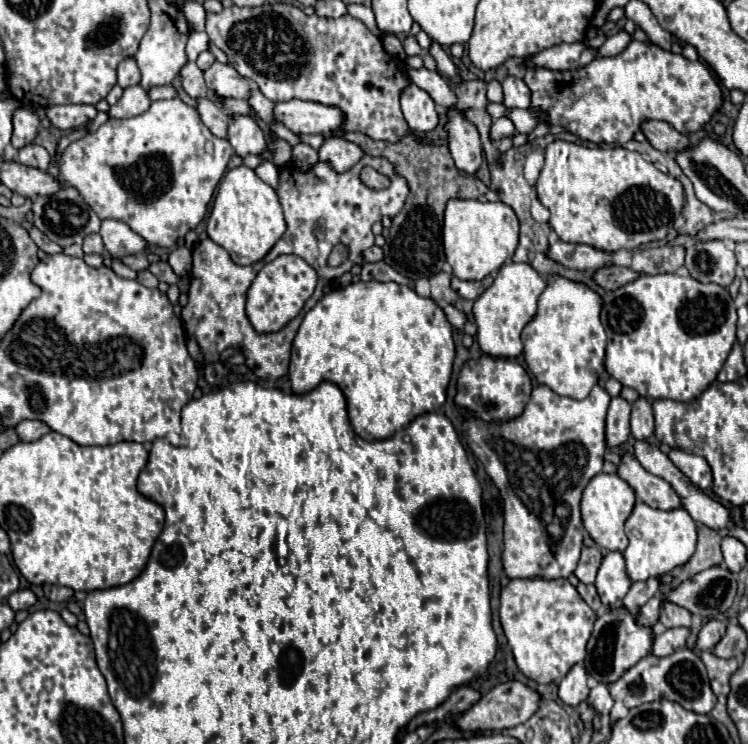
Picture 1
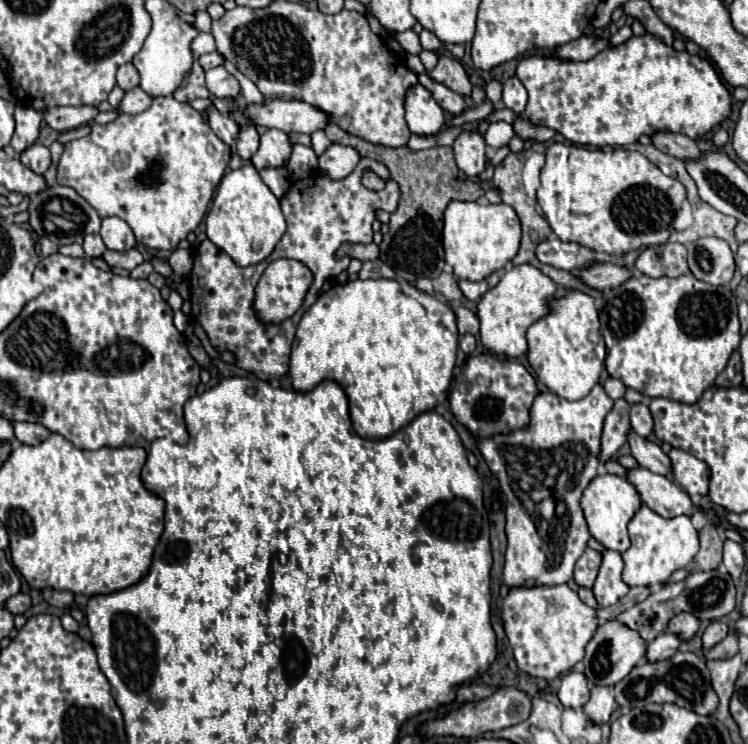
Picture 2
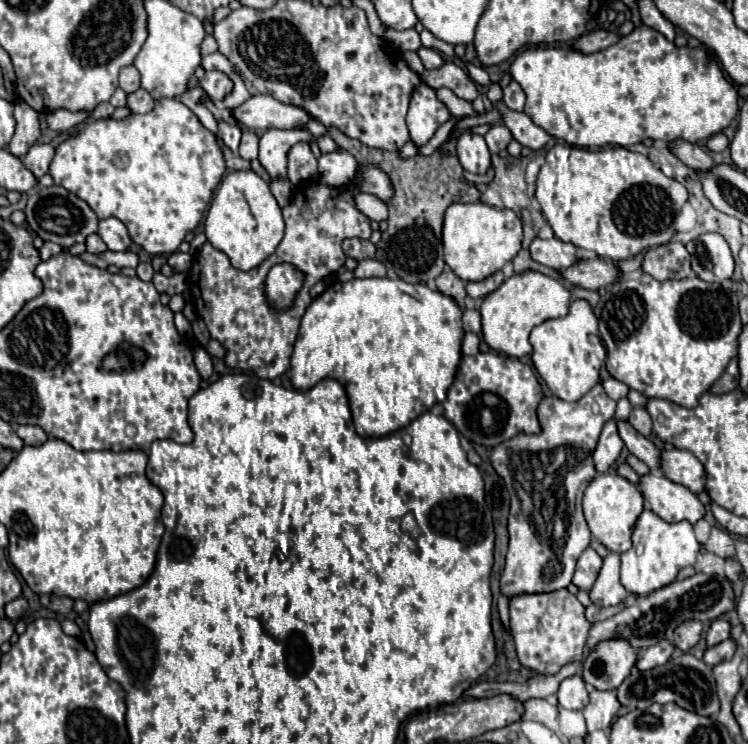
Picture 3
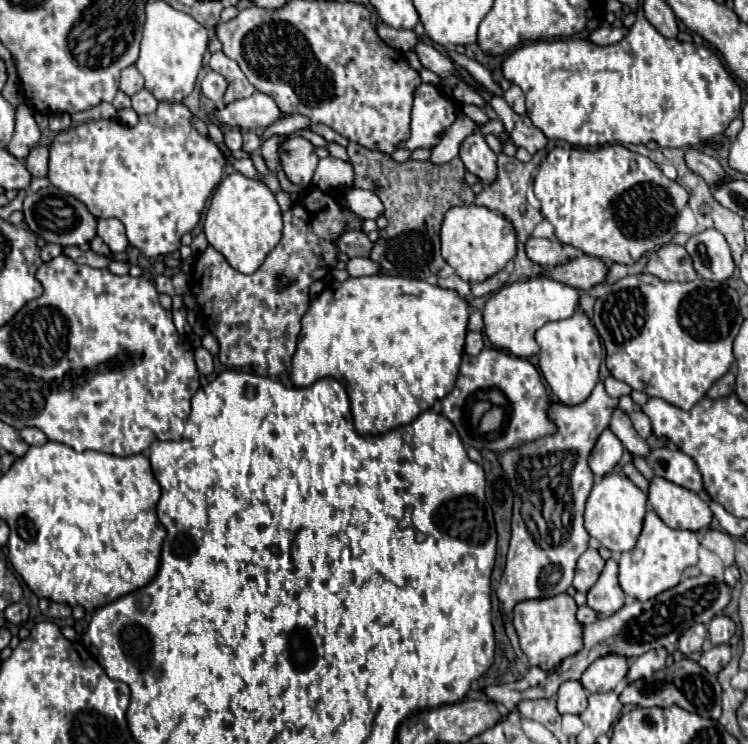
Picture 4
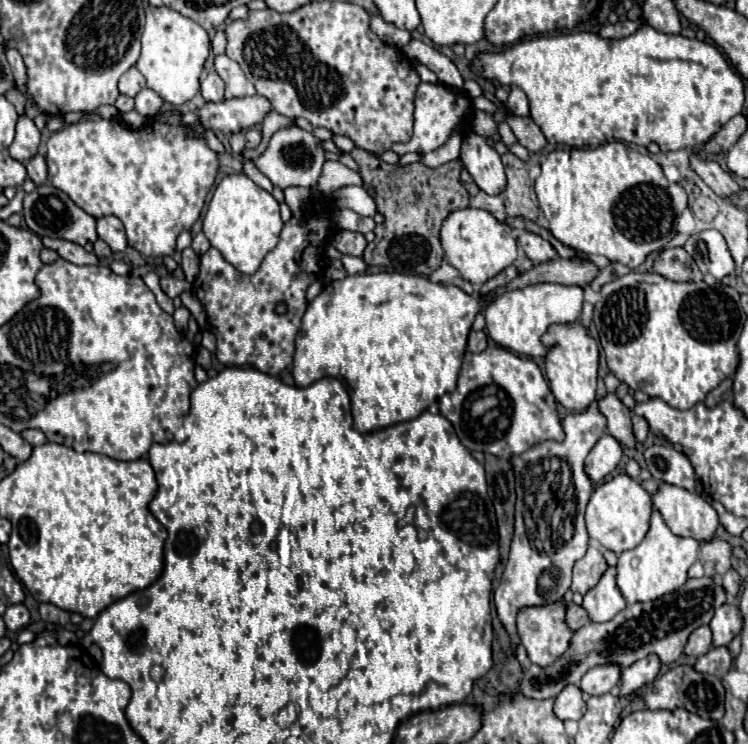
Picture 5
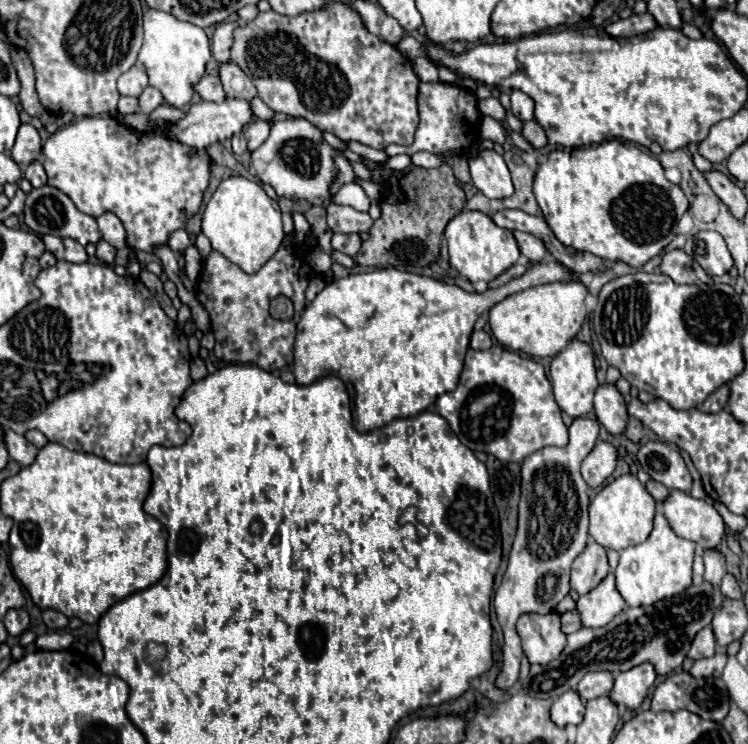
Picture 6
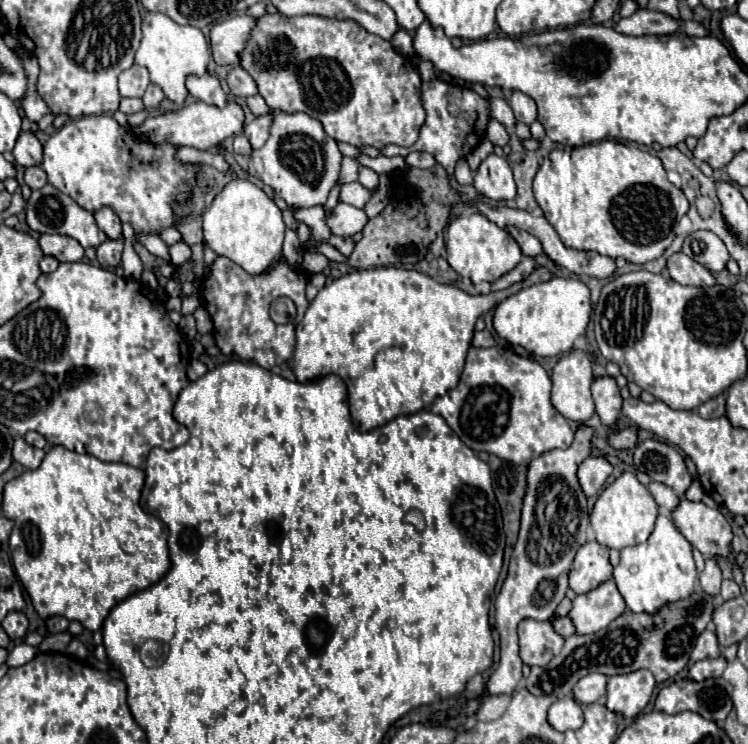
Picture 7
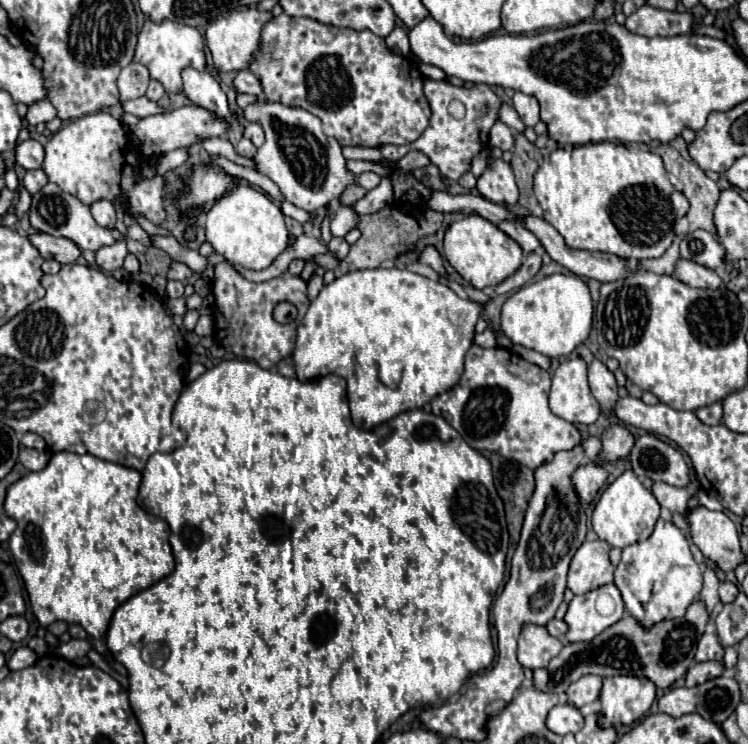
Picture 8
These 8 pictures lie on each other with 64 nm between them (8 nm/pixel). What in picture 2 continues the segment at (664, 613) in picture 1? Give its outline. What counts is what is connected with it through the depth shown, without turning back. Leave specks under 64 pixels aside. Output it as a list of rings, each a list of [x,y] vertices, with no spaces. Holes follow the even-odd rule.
[[[680,612],[680,616],[672,618],[672,624],[668,624],[670,632],[676,632],[682,636],[682,640],[688,640],[698,630],[698,620],[690,612]]]

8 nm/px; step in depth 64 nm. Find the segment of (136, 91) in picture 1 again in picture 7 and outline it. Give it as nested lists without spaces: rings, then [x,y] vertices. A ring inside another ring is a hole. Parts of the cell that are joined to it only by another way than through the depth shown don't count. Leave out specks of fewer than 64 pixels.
[[[150,84],[150,86],[146,88],[144,96],[142,96],[144,108],[156,108],[162,100],[164,100],[164,92],[162,92],[158,86],[154,86],[154,84]]]

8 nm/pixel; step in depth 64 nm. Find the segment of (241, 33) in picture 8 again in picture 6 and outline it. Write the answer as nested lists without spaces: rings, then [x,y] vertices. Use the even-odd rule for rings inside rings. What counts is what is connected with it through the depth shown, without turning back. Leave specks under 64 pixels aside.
[[[226,22],[216,26],[212,36],[212,56],[216,60],[230,60],[230,46],[232,46],[232,32],[238,26],[238,22]]]

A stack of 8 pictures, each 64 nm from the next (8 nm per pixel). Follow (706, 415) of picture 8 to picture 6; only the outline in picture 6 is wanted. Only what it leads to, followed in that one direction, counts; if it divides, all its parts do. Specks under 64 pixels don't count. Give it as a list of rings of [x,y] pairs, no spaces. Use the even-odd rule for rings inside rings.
[[[722,384],[716,392],[712,392],[712,394],[704,400],[702,410],[704,410],[704,412],[720,412],[720,410],[724,408],[724,404],[728,402],[728,398],[730,398],[730,388],[728,388],[728,384]]]

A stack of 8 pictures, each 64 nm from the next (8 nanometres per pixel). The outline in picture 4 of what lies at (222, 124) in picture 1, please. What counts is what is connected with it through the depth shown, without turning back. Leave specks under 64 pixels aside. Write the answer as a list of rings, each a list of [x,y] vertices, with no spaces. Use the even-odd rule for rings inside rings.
[[[232,128],[228,132],[224,132],[224,142],[228,146],[230,152],[236,152],[242,148],[242,132],[238,128]]]

